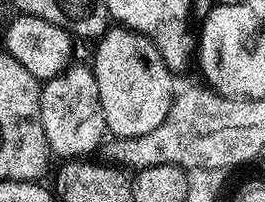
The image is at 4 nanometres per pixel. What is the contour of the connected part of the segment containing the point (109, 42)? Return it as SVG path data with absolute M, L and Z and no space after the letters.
M121 25L111 26L101 39L97 40L94 51L92 70L96 77L96 85L100 89L100 105L104 109L104 121L107 132L111 136L118 135L119 140L135 139L144 133L152 133L156 125L160 125L168 117L168 109L174 104L176 86L175 76L164 65L164 57L156 49L156 45L139 31L130 31Z

